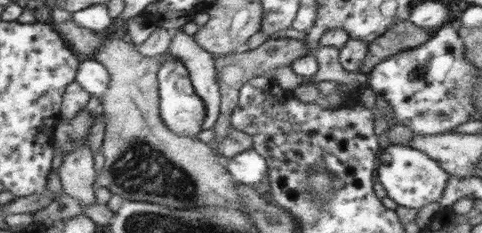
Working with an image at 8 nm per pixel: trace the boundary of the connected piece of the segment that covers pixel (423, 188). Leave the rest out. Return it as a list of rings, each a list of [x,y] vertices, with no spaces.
[[[388,145],[378,154],[376,166],[377,182],[381,183],[387,198],[405,208],[419,209],[429,202],[435,202],[445,188],[449,175],[424,152],[407,145]]]

